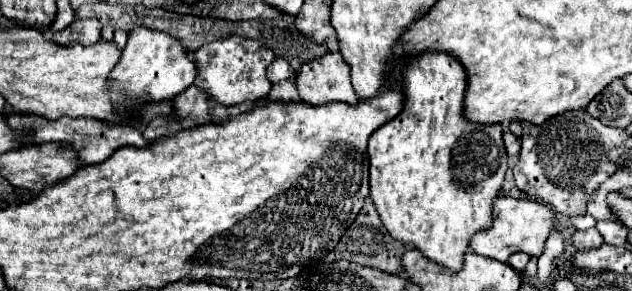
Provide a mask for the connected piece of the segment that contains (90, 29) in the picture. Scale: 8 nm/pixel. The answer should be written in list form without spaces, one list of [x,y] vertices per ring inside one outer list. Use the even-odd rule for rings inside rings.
[[[91,18],[91,20],[77,20],[71,26],[67,26],[61,32],[55,32],[51,36],[51,40],[59,46],[69,46],[69,44],[95,44],[99,40],[101,34],[101,22]]]

